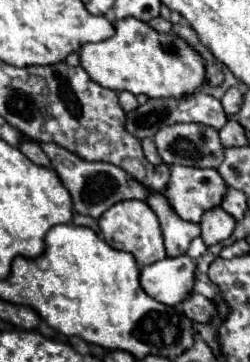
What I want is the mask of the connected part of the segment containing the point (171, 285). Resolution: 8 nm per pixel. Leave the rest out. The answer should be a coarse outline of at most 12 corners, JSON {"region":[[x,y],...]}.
{"region":[[188,254],[144,266],[140,284],[154,300],[190,298],[196,264]]}

